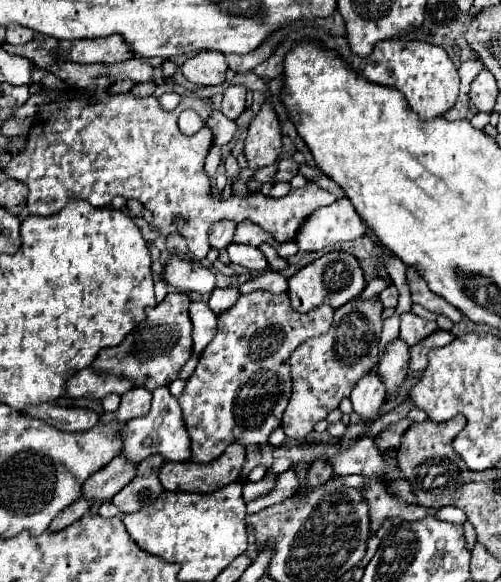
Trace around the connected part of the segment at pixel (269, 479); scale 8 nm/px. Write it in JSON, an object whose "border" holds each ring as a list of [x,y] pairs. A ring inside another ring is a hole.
{"border":[[[267,473],[263,477],[263,481],[259,481],[259,483],[245,483],[243,485],[243,499],[257,499],[257,497],[267,495],[275,487],[275,481],[277,481],[277,475]]]}

